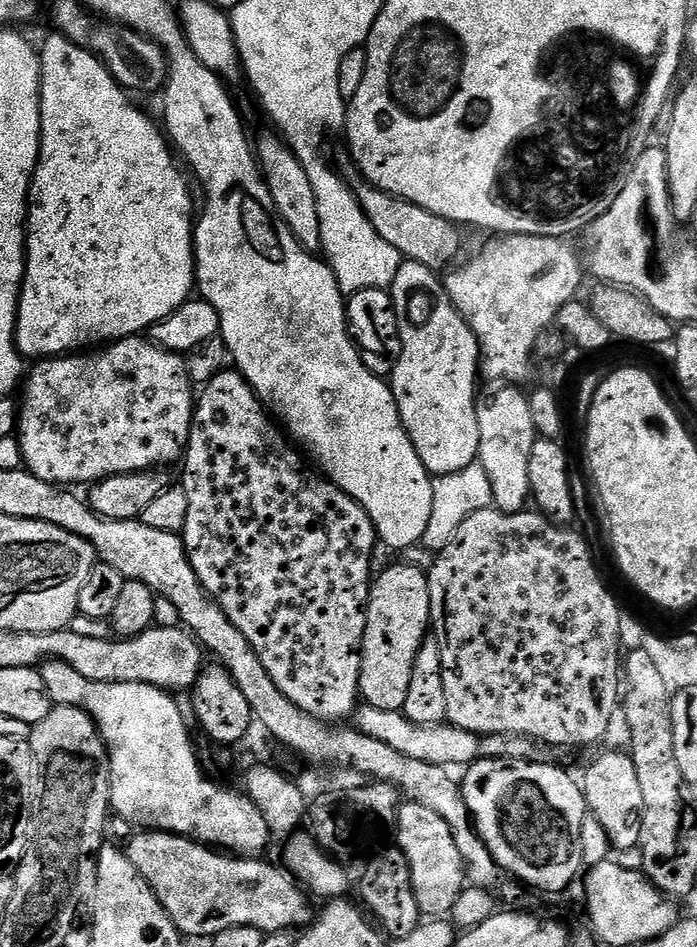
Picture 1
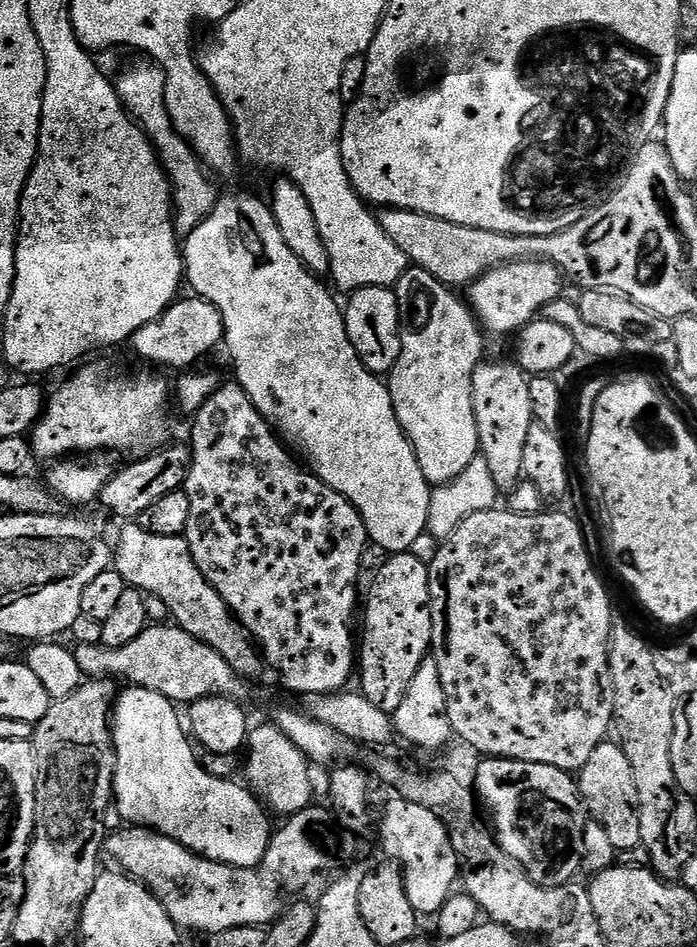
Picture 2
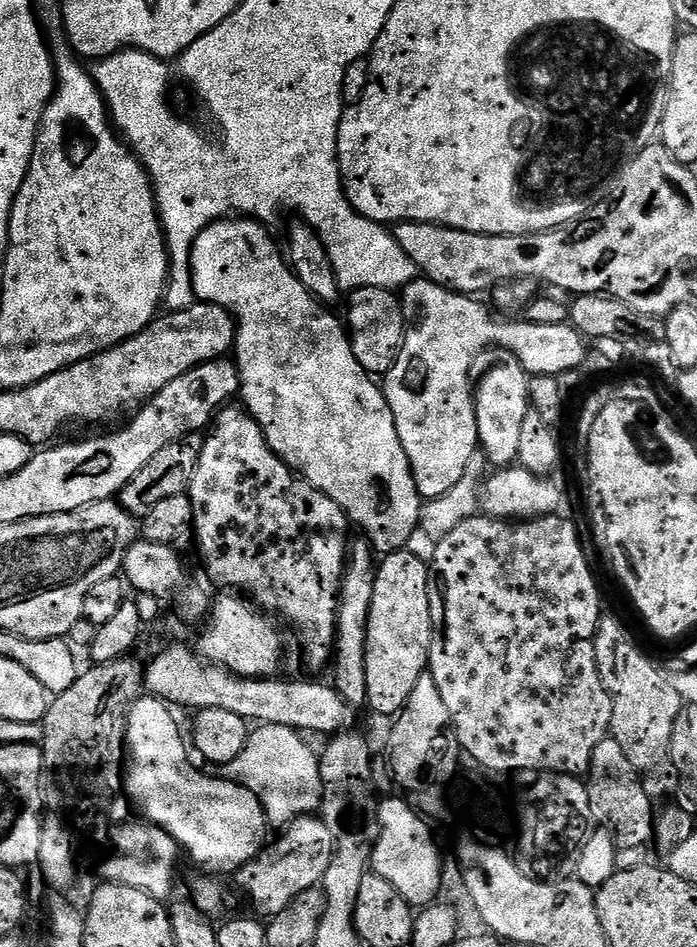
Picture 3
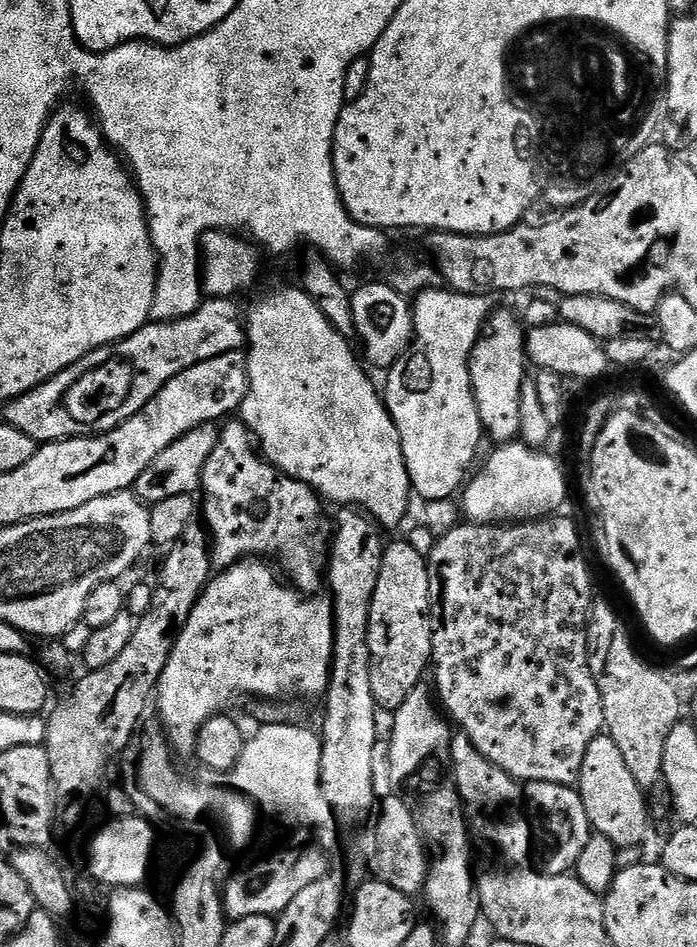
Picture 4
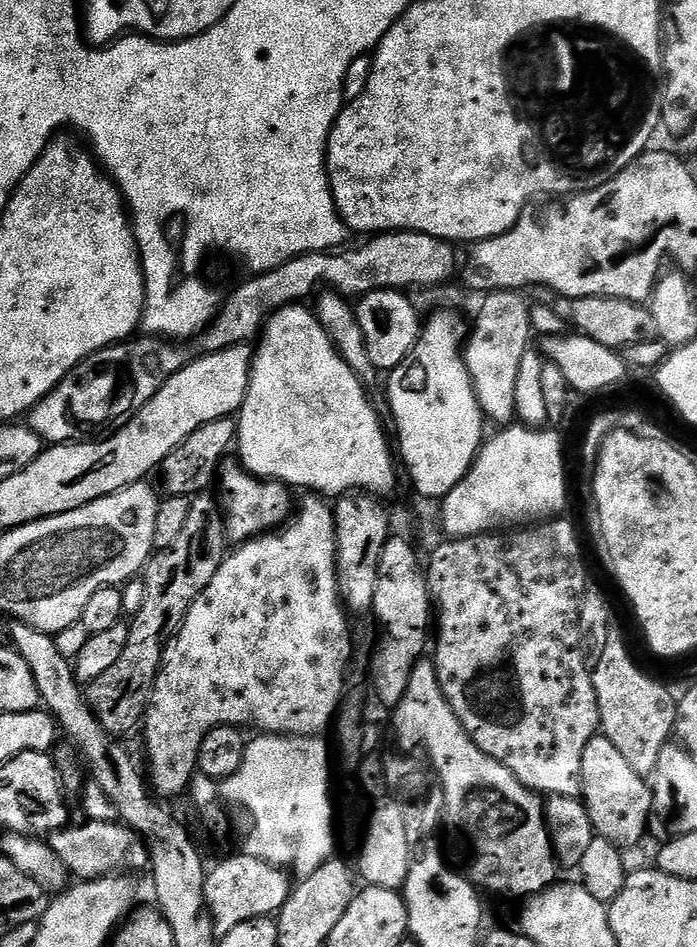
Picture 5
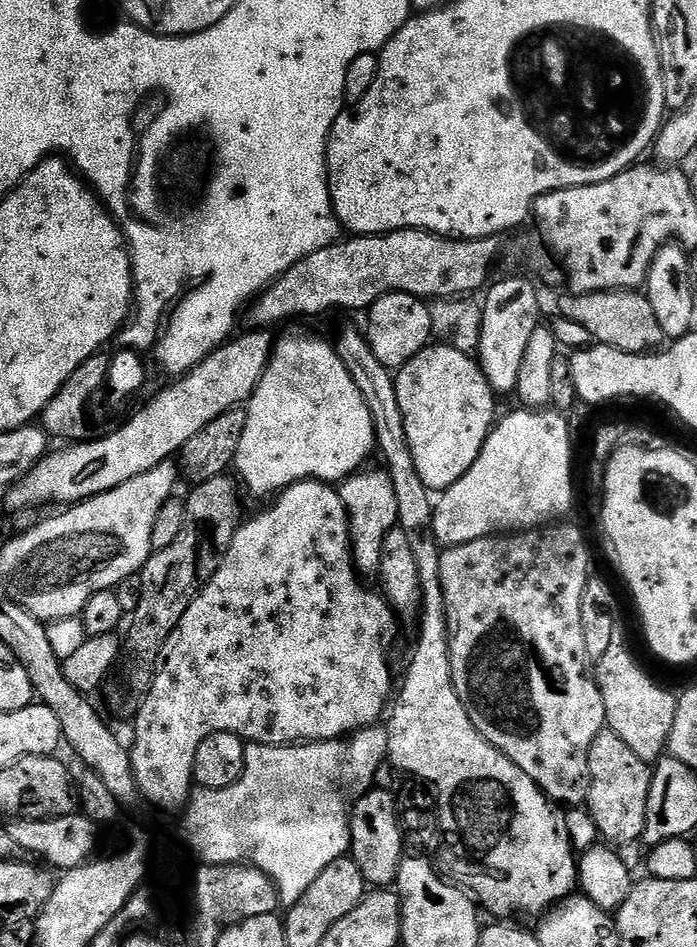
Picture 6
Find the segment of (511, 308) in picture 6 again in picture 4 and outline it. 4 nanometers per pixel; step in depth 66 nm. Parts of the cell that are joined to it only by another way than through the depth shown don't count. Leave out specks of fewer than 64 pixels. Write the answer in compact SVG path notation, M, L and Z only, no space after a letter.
M493 311L480 341L468 360L472 393L478 406L480 427L497 445L511 444L520 435L522 426L522 386L526 379L524 364L526 328L521 317L512 312Z

